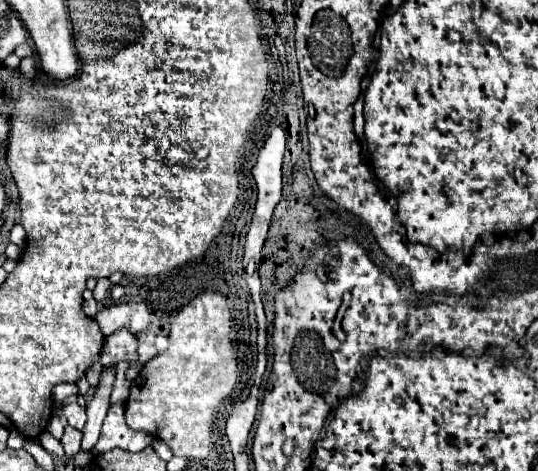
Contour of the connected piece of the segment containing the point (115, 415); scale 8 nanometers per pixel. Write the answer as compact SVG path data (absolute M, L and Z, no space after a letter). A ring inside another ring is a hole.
M113 403L109 407L109 413L105 417L105 423L101 427L101 437L95 445L95 455L103 451L111 451L115 447L121 447L125 451L143 451L153 441L151 435L145 431L135 431L127 427L125 421L125 405Z

